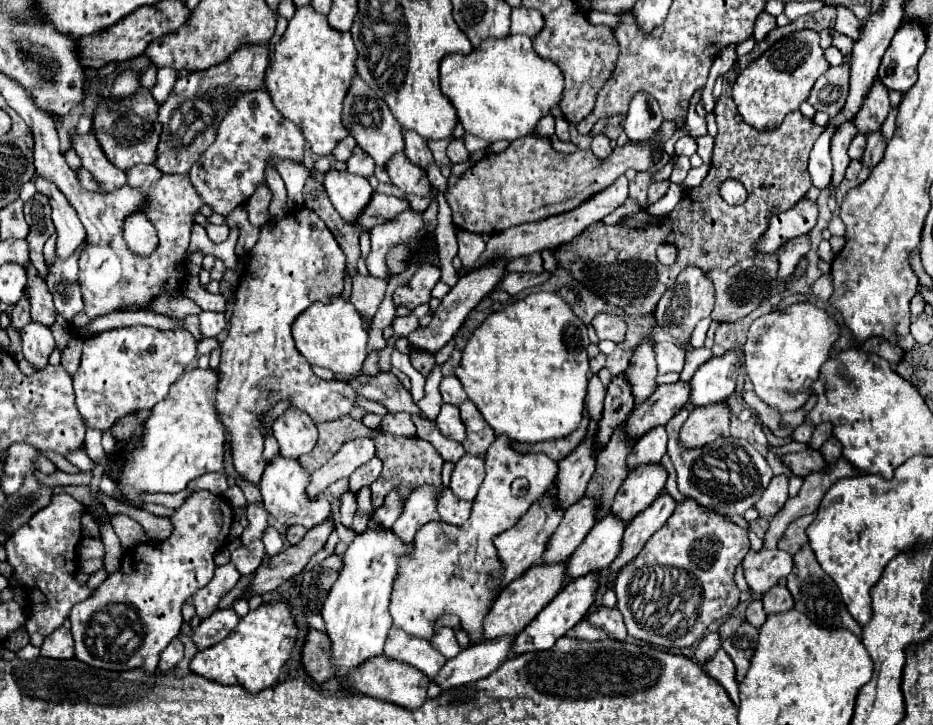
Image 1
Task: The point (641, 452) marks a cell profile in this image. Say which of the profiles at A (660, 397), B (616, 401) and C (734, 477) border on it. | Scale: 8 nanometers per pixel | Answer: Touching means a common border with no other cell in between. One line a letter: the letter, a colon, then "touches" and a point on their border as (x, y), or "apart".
A: touches (650, 429)
B: apart
C: touches (667, 438)

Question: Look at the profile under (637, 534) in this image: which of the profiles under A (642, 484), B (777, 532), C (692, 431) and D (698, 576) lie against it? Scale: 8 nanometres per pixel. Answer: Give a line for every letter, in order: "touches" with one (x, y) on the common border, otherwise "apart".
A: touches (646, 507)
B: apart
C: apart
D: touches (645, 544)

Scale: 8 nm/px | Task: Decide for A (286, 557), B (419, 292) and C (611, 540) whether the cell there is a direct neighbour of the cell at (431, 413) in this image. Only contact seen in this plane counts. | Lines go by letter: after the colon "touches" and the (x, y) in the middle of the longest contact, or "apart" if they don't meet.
A: apart
B: apart
C: apart

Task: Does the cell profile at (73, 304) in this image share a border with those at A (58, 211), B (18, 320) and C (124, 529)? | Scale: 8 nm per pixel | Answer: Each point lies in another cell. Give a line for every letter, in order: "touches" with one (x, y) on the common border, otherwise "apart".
A: touches (67, 258)
B: apart
C: apart

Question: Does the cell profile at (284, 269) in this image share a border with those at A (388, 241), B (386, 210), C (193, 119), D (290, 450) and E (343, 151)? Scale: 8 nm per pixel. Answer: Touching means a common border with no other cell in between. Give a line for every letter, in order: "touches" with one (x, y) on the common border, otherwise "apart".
A: apart
B: apart
C: apart
D: touches (305, 413)
E: apart

